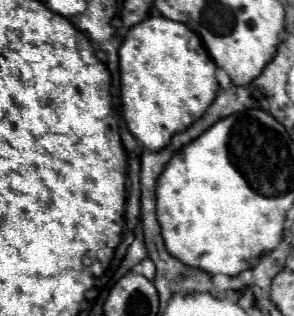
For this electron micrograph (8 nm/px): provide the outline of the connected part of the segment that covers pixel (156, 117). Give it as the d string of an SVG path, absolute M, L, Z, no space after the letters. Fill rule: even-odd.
M149 16L129 28L119 48L121 102L129 132L151 152L165 148L173 134L193 124L213 102L219 88L215 68L201 38L181 22Z

